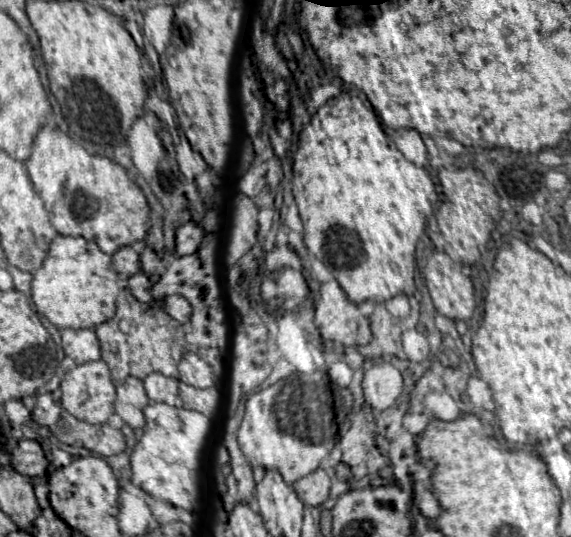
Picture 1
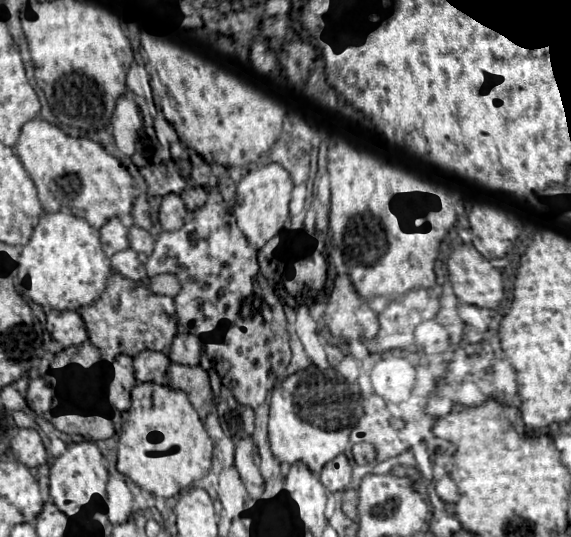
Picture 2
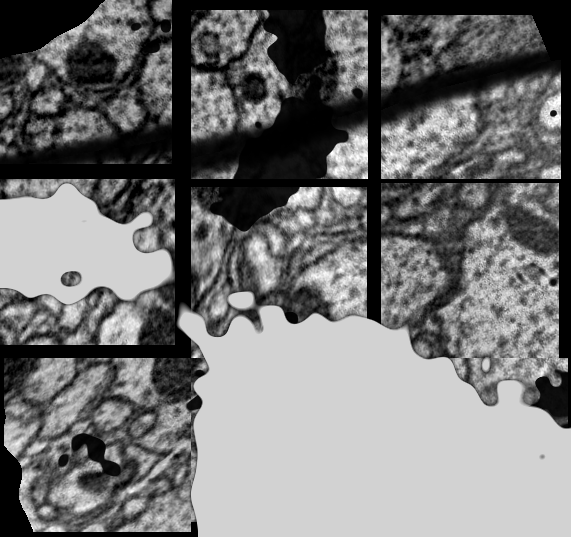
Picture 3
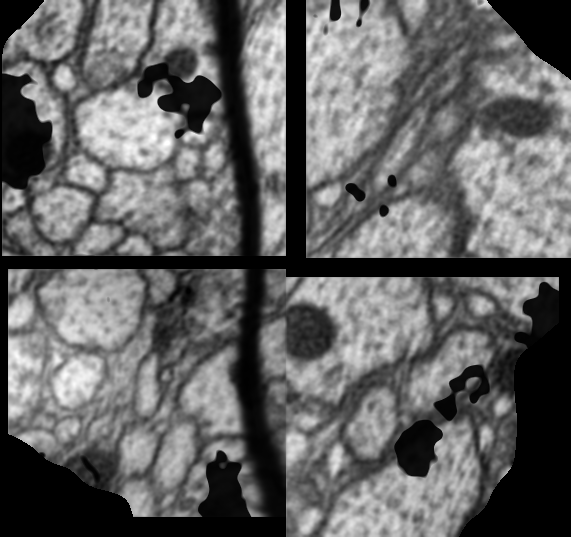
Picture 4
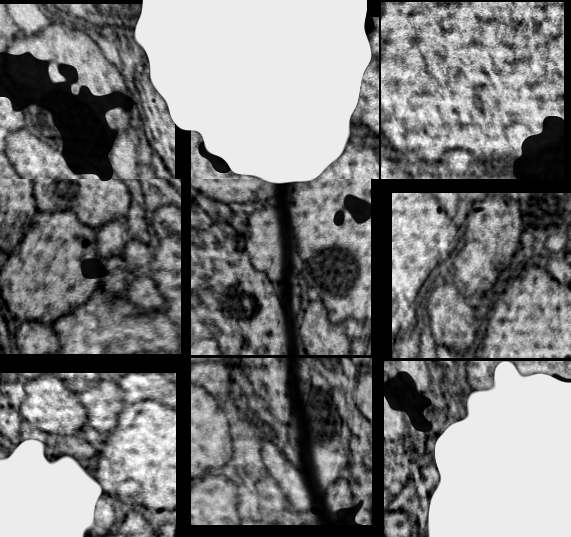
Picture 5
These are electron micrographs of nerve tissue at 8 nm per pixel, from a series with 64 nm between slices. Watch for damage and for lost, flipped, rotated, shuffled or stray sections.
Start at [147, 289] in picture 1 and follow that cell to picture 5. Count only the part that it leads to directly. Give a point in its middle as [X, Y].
[117, 278]

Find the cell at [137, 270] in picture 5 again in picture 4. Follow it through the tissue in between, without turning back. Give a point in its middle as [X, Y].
[214, 160]

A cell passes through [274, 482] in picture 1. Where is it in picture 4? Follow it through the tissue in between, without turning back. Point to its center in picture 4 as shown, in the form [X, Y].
[178, 447]

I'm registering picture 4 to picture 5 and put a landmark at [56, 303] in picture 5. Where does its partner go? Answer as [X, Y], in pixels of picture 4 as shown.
[123, 158]

